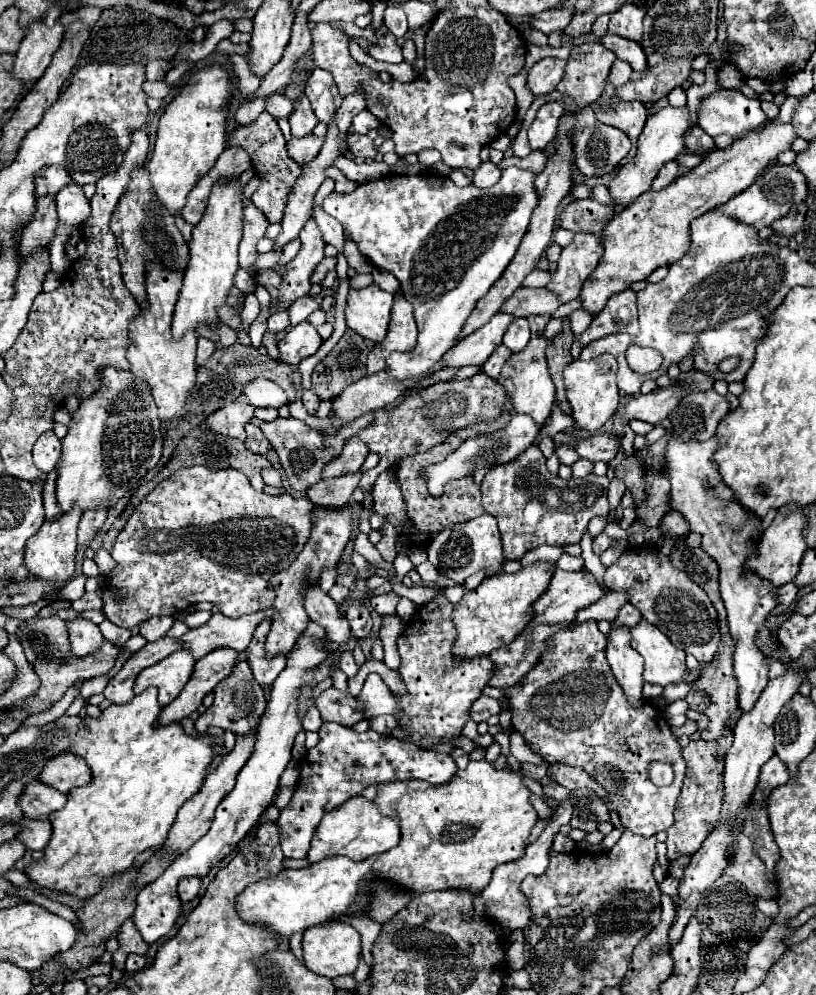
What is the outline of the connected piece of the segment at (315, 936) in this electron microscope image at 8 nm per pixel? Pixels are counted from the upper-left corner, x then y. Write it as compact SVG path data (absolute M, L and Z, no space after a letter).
M330 920L326 924L312 926L304 932L302 938L302 952L304 952L304 964L314 974L326 976L326 978L338 978L344 974L354 974L358 966L358 954L360 954L360 934L348 924L348 922L336 922Z

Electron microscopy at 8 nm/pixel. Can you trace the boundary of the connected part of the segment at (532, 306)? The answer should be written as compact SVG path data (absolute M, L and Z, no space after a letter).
M518 288L510 298L506 298L502 310L516 316L552 314L560 304L560 298L546 288Z

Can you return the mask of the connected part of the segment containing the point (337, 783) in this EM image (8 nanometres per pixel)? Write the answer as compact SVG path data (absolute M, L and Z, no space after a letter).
M324 722L320 726L318 734L320 734L320 742L312 750L308 750L306 762L302 764L302 770L300 770L298 788L294 790L290 804L280 812L280 818L278 818L280 846L282 846L282 852L284 852L286 858L306 858L306 854L310 850L310 840L312 840L316 826L320 824L322 816L332 812L334 808L338 808L340 804L344 804L352 796L358 796L370 784L394 782L394 780L414 780L416 778L416 780L426 780L434 786L440 786L440 784L446 784L458 770L456 762L450 754L424 750L424 748L418 748L416 744L412 744L412 742L400 742L394 736L382 736L382 734L372 732L372 730L358 734L352 728L340 726L336 722Z

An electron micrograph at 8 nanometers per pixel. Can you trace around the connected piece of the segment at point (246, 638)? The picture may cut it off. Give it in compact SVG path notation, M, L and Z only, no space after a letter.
M268 608L268 610L260 610L260 612L254 612L250 616L242 616L242 618L234 618L232 620L232 618L226 618L224 614L216 612L216 614L212 614L212 618L204 626L198 626L198 628L192 628L192 630L186 632L186 636L182 638L182 642L186 642L186 646L182 646L182 648L188 648L194 654L196 660L202 658L206 652L216 650L216 648L234 648L234 650L242 652L250 644L254 628L260 624L260 620L264 616L272 616L272 614L274 614L274 610Z

